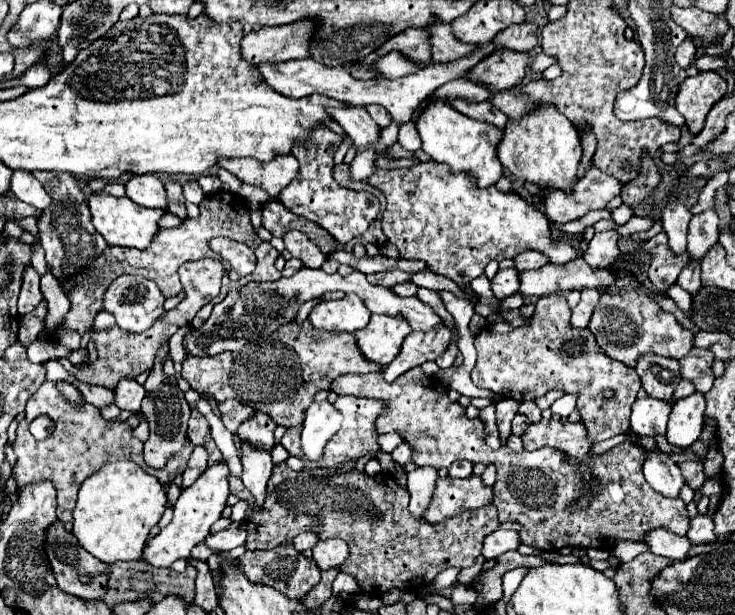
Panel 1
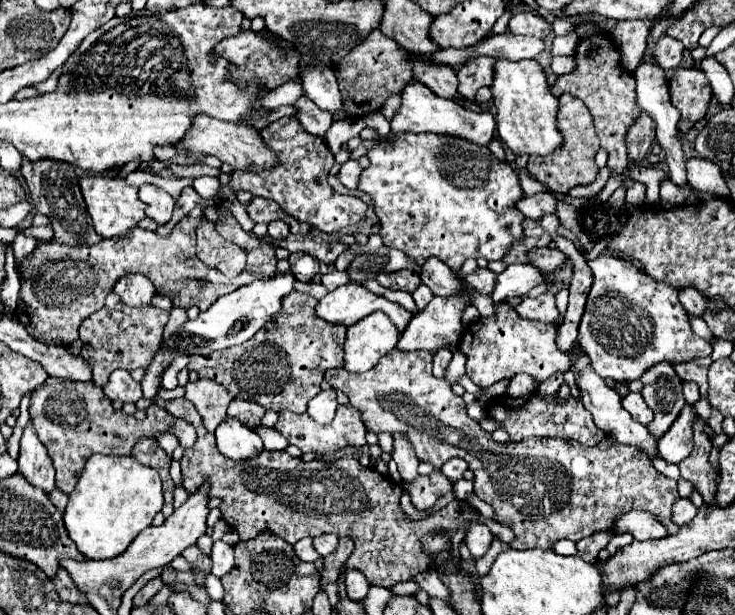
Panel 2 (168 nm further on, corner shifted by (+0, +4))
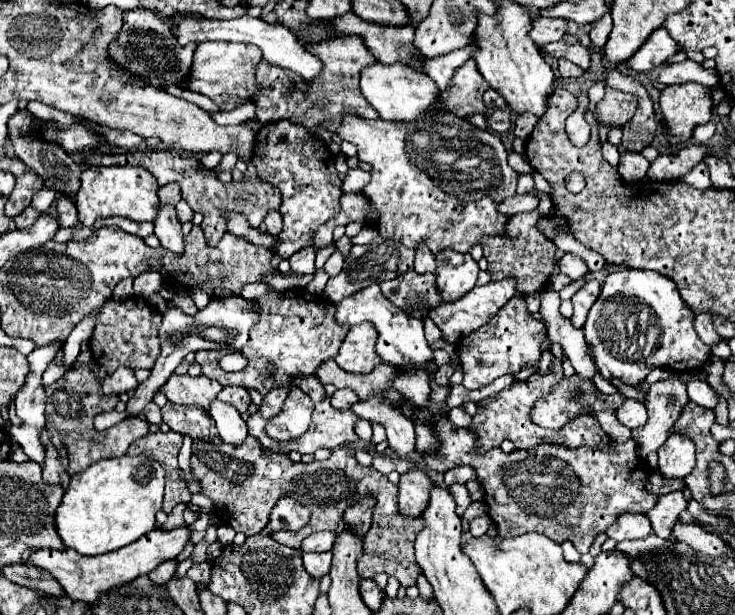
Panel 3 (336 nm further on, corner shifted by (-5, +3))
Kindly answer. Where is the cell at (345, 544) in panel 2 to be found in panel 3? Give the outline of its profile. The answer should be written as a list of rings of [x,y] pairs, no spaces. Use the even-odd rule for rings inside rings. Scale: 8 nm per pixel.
[[[364,496],[358,502],[352,504],[350,510],[344,512],[344,524],[356,532],[358,536],[364,536],[370,528],[370,520],[372,520],[372,510],[374,510],[376,500],[372,496]]]

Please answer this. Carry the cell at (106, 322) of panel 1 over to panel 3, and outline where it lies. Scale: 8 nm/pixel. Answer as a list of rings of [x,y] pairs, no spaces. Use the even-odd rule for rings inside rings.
[[[127,278],[118,282],[116,288],[114,288],[114,300],[124,300],[124,298],[130,298],[133,296],[133,278]]]

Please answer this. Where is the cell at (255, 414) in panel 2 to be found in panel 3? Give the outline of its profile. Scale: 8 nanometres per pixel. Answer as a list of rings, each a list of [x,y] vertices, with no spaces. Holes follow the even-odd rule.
[[[226,386],[226,388],[222,388],[222,392],[218,394],[218,400],[226,402],[226,404],[232,404],[240,414],[246,412],[246,408],[250,404],[248,390],[242,388],[242,386]]]

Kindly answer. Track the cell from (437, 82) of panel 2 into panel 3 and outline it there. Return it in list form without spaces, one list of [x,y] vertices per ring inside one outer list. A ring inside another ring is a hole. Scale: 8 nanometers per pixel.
[[[346,12],[334,18],[334,28],[338,28],[338,36],[358,36],[370,54],[386,64],[406,62],[418,70],[422,64],[418,60],[420,52],[414,48],[414,24],[406,26],[384,26],[366,22],[354,12]]]

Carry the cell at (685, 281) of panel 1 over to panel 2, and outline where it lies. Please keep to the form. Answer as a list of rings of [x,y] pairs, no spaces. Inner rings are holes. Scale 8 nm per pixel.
[[[683,287],[679,291],[679,301],[689,315],[701,315],[705,311],[705,297],[695,287]]]

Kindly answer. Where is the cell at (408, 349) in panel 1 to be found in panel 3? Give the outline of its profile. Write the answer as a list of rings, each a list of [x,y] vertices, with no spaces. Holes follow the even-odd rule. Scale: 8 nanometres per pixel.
[[[450,248],[436,254],[438,290],[446,302],[454,302],[468,294],[478,278],[478,264],[470,254],[450,252]]]

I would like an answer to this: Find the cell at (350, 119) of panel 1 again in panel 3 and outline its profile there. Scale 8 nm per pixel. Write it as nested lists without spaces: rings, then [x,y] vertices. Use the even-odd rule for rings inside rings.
[[[242,16],[242,18],[234,18],[234,20],[208,20],[208,18],[180,18],[180,22],[174,24],[172,18],[168,18],[172,22],[172,34],[178,40],[180,46],[186,46],[188,42],[206,42],[206,40],[222,40],[222,42],[246,42],[246,44],[254,44],[262,50],[264,58],[270,64],[276,64],[280,68],[288,68],[296,74],[300,74],[306,82],[312,82],[312,78],[316,74],[320,74],[322,70],[322,62],[312,56],[310,52],[306,52],[302,48],[302,44],[296,40],[296,36],[282,24],[266,24],[260,18],[252,18],[252,16]]]

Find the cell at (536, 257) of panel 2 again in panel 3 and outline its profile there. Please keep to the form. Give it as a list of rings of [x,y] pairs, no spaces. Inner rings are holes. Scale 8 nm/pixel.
[[[564,254],[564,258],[560,260],[560,272],[570,276],[572,280],[578,280],[578,278],[584,278],[590,272],[590,268],[586,266],[586,262],[580,256]]]

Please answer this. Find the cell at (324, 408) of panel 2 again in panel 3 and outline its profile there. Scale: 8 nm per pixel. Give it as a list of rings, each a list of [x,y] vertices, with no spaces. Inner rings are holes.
[[[336,390],[330,400],[334,408],[350,408],[352,404],[360,402],[360,398],[352,390]]]

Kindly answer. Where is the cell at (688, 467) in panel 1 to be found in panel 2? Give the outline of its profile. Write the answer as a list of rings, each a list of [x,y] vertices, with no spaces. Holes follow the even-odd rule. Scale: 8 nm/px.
[[[697,417],[695,427],[693,427],[694,450],[679,464],[681,477],[691,481],[695,489],[703,495],[705,501],[713,501],[715,491],[717,491],[717,473],[709,463],[709,451],[711,451],[711,441],[707,433],[703,431],[703,423]],[[691,463],[691,473],[685,475],[685,465]]]

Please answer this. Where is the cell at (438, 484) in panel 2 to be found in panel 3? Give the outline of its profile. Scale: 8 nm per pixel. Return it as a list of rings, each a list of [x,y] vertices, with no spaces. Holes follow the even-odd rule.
[[[408,470],[398,482],[398,510],[404,516],[420,516],[430,498],[432,480],[422,470]]]

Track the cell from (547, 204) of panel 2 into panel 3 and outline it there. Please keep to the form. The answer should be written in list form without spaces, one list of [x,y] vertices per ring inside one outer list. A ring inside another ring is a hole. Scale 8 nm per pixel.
[[[514,194],[514,196],[506,198],[500,204],[498,212],[502,212],[504,216],[510,218],[510,216],[514,216],[518,212],[532,212],[532,210],[536,210],[536,206],[538,206],[538,198],[536,196],[530,196],[530,194]]]

